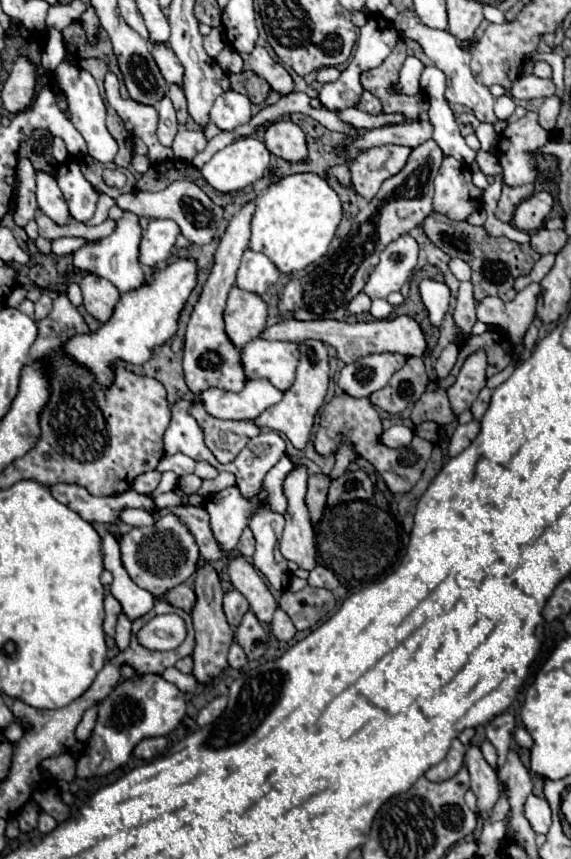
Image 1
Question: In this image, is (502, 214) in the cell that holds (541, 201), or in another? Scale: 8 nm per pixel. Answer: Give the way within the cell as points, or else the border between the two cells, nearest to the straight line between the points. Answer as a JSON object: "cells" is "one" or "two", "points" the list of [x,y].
{"cells":"two","points":[[512,224],[514,212],[518,207],[518,204],[520,204],[522,200],[526,200],[526,198],[529,198],[532,194],[535,193],[537,189]]}

